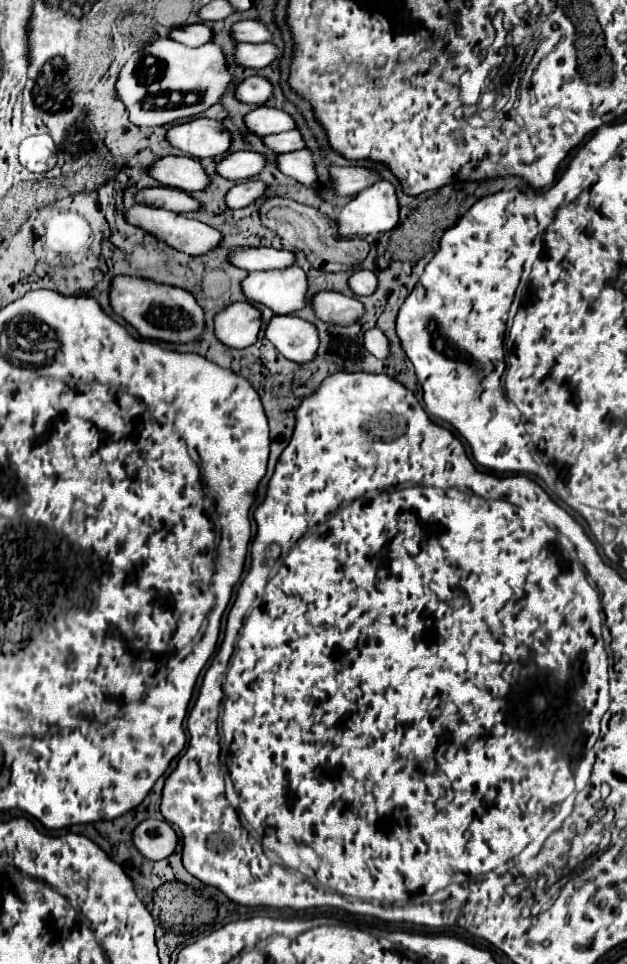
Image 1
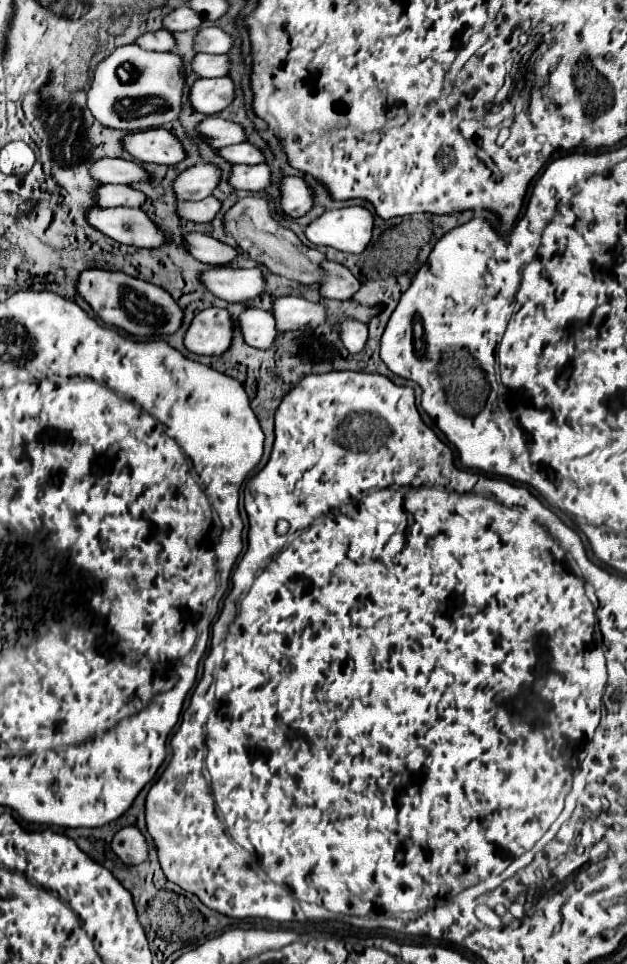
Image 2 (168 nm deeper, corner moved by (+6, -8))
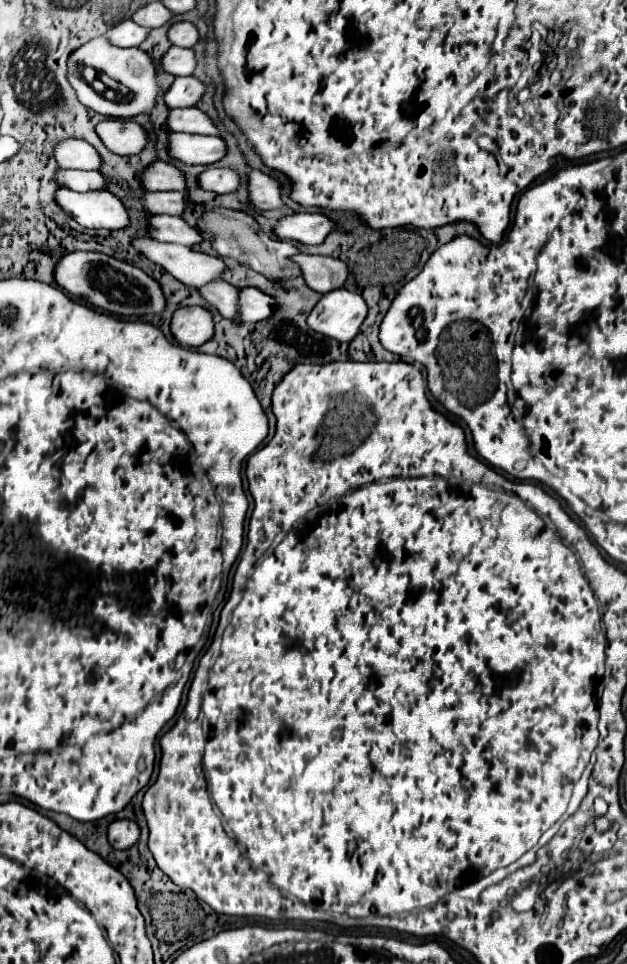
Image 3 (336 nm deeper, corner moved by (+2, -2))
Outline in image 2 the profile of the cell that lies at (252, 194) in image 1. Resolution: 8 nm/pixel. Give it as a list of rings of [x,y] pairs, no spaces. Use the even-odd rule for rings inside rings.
[[[209,195],[209,199],[203,199],[203,201],[181,201],[177,213],[183,219],[207,223],[207,221],[213,221],[217,217],[217,213],[221,211],[221,205],[223,203],[217,197]]]

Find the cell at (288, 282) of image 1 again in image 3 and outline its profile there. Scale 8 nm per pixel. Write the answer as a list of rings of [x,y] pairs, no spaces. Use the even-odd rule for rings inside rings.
[[[135,237],[133,247],[189,287],[203,287],[205,283],[221,277],[225,271],[221,259],[193,251],[185,245],[161,243],[151,237]]]

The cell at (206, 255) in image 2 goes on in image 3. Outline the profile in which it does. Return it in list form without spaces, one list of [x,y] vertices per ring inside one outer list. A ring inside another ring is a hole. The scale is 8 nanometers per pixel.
[[[151,215],[147,219],[147,233],[157,241],[179,243],[179,245],[195,245],[201,241],[201,235],[195,227],[189,227],[181,217],[173,215]]]

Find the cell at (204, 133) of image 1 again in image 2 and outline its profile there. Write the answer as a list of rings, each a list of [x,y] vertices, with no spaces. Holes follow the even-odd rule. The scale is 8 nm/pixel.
[[[147,129],[127,135],[123,147],[141,163],[179,165],[187,157],[181,139],[167,129]]]

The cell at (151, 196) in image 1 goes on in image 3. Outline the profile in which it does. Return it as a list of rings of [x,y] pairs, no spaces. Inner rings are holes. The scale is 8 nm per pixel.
[[[57,169],[55,181],[61,187],[73,191],[101,191],[105,189],[105,179],[99,171],[75,171],[75,169]]]

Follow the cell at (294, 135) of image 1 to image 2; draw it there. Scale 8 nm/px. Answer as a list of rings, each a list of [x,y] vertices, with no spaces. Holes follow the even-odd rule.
[[[237,143],[237,145],[229,145],[219,149],[219,155],[223,159],[227,159],[229,163],[247,163],[247,165],[255,165],[255,163],[265,163],[265,155],[263,151],[253,145],[253,143]]]

